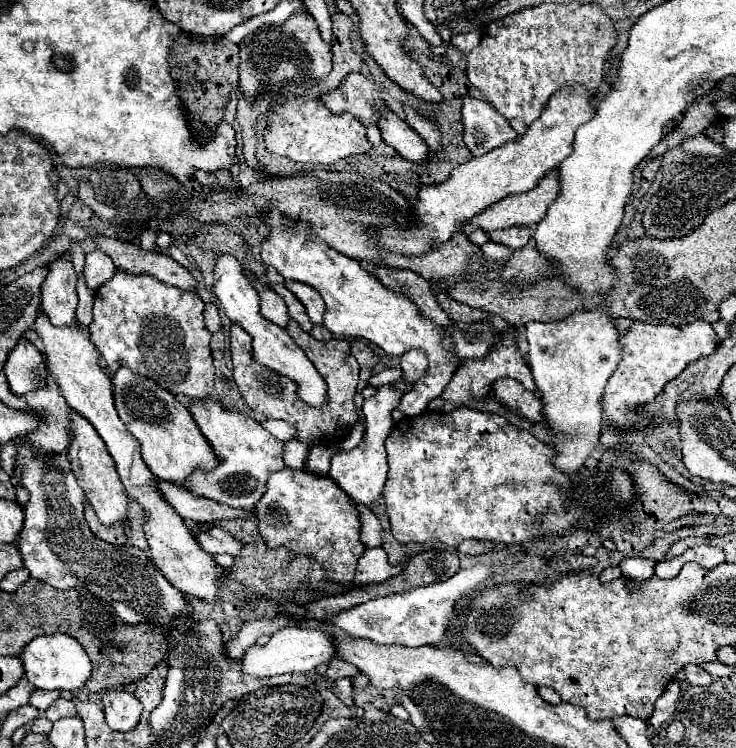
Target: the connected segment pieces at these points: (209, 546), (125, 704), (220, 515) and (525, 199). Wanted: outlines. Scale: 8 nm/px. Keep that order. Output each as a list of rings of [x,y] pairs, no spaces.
[[[212,526],[210,530],[206,532],[198,532],[196,534],[198,538],[198,544],[208,552],[208,554],[220,554],[220,552],[226,552],[226,554],[232,554],[236,556],[240,552],[240,542],[234,540],[226,530],[218,528],[218,526]]]
[[[112,690],[106,692],[102,698],[106,722],[116,732],[130,732],[140,722],[142,704],[134,694],[128,694],[124,690]]]
[[[160,482],[160,494],[164,494],[166,502],[186,520],[186,522],[218,522],[228,518],[244,518],[252,512],[234,510],[220,502],[212,502],[200,496],[194,496],[190,490],[184,490],[172,482]]]
[[[554,170],[544,176],[534,190],[502,198],[502,202],[496,202],[488,206],[488,210],[476,214],[476,218],[472,218],[472,226],[484,232],[494,232],[510,226],[538,224],[544,218],[546,208],[556,200],[558,190],[558,172]]]

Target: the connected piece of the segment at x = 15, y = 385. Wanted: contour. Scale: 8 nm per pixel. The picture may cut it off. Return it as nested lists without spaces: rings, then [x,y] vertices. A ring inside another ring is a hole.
[[[20,338],[14,350],[8,354],[4,374],[14,394],[26,394],[46,386],[46,364],[40,350],[28,340]]]

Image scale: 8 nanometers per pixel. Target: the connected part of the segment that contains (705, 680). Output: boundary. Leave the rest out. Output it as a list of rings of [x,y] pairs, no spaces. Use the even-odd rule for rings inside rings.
[[[688,664],[684,670],[686,670],[686,676],[688,676],[688,682],[694,684],[694,686],[708,686],[708,684],[712,682],[710,674],[704,672],[704,670],[702,670],[700,666],[696,666],[696,664]]]

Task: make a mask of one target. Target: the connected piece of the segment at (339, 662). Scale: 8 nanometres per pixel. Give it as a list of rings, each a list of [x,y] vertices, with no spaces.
[[[342,658],[332,660],[330,666],[328,666],[328,676],[330,676],[332,680],[338,680],[338,678],[342,678],[342,676],[354,678],[356,674],[360,674],[360,670],[356,670],[356,666],[350,666],[350,664],[344,662]]]

